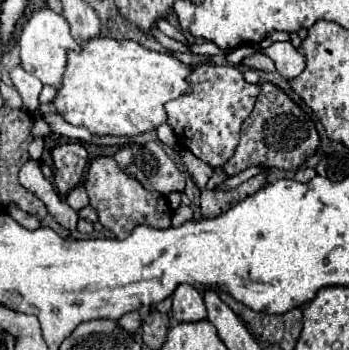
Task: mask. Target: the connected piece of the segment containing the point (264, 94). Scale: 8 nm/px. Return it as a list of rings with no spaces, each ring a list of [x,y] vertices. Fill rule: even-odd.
[[[263,83],[257,95],[255,109],[243,121],[241,127],[241,141],[235,149],[235,155],[223,165],[227,175],[237,175],[251,165],[265,165],[265,167],[279,167],[279,169],[299,169],[299,165],[315,153],[319,145],[319,133],[315,123],[309,119],[301,107],[283,93],[273,83]]]

